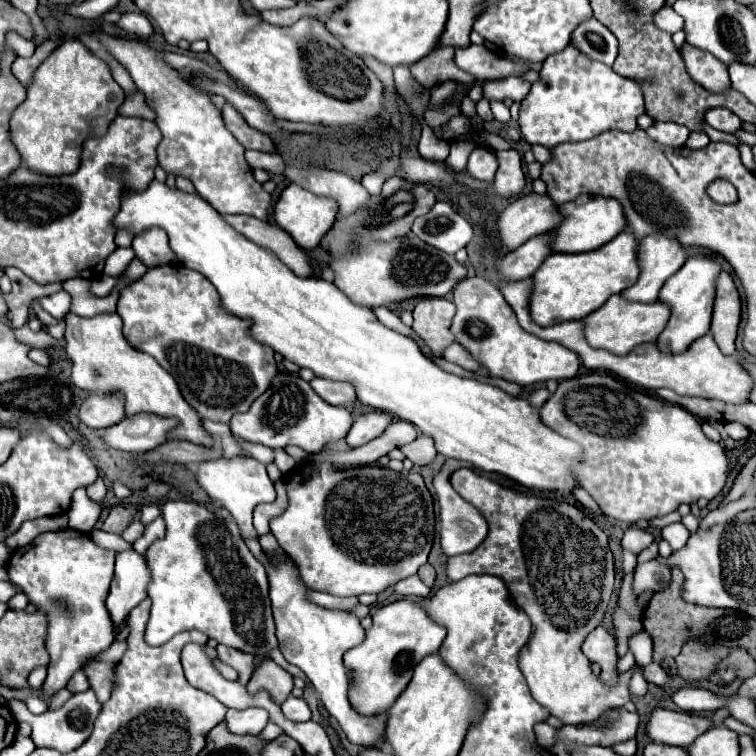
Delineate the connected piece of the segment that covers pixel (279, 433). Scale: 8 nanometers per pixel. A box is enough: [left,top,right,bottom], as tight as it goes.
[230,372,352,454]

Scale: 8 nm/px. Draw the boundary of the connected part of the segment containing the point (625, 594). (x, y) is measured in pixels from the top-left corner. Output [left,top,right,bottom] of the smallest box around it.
[619,570,643,618]

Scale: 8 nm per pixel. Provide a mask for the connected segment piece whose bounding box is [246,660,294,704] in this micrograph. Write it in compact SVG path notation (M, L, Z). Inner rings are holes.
M264 660L254 670L246 688L252 694L256 694L260 690L266 690L276 704L282 704L290 696L292 686L294 686L292 676L284 668L280 668L274 660Z

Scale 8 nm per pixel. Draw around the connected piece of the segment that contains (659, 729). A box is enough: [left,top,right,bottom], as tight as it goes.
[646,708,712,746]

